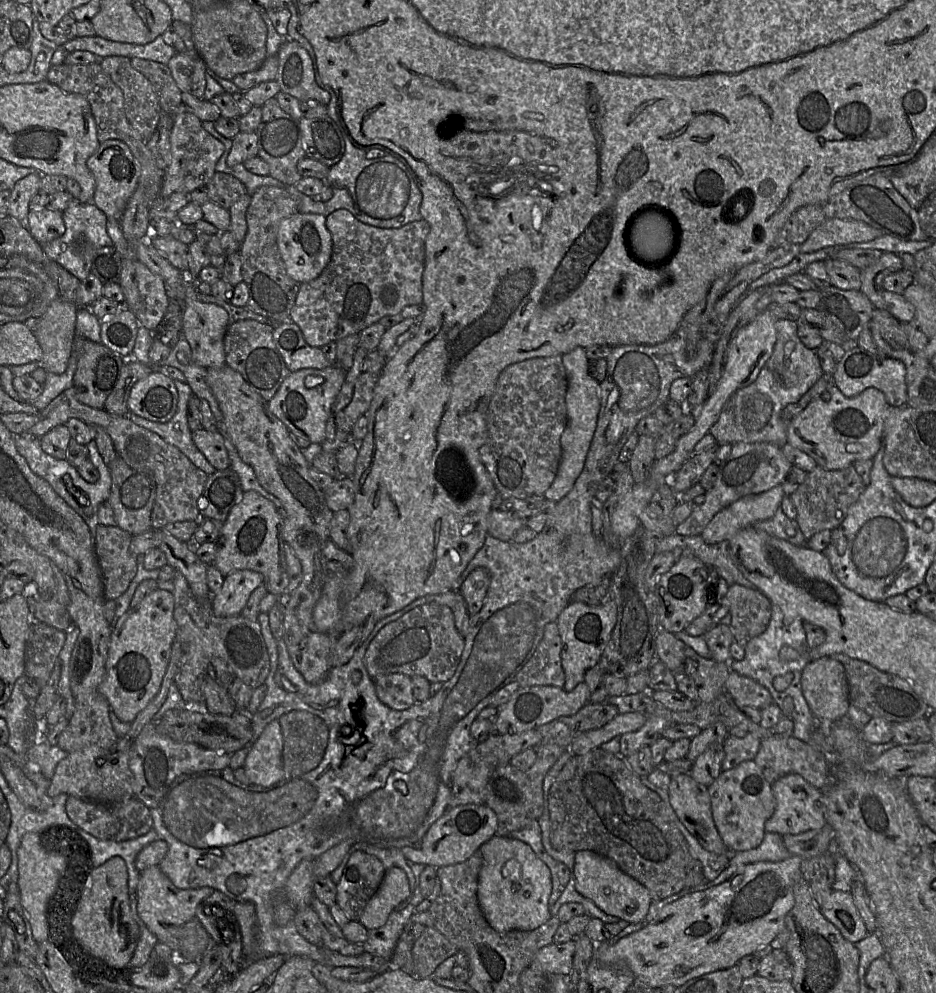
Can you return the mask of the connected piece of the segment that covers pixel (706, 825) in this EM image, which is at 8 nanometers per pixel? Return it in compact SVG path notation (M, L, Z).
M679 774L671 777L667 791L670 805L677 817L699 844L709 852L725 853L728 849L723 843L712 817L708 788L696 782L689 774Z

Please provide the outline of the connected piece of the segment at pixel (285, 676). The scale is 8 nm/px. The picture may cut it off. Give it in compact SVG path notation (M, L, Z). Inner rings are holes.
M674 334L665 342L659 343L657 345L622 345L611 347L611 352L605 359L606 375L604 380L599 383L600 409L597 418L597 425L581 474L575 481L572 489L568 492L568 494L556 503L555 508L549 514L546 520L544 528L541 532L537 533L534 539L525 543L518 544L514 542L500 541L489 534L486 536L482 548L476 553L473 560L469 562L466 569L461 574L460 580L456 580L453 585L453 590L458 591L461 584L474 569L479 567L487 569L490 575L490 585L483 600L482 608L477 614L469 617L468 632L464 637L464 648L455 673L448 681L442 683L442 686L437 693L428 697L428 699L426 699L425 701L415 702L410 708L402 711L392 710L388 708L377 698L374 681L369 676L364 663L364 657L369 644L379 633L379 631L385 625L399 619L406 612L416 607L427 604L425 597L418 598L409 605L405 606L403 609L379 620L369 636L355 651L352 658L347 663L339 667L331 667L327 672L326 677L317 684L310 684L305 681L303 676L294 667L285 641L278 641L274 638L269 625L268 613L259 613L257 621L260 624L261 633L269 655L270 670L264 682L264 685L266 686L265 697L259 705L257 711L251 715L251 744L259 738L265 726L271 721L278 720L282 715L290 711L303 710L320 717L329 729L328 744L323 759L321 760L320 764L312 771L297 777L285 778L282 781L269 787L261 787L251 784L244 785L241 782L237 781L233 775L233 770L244 766L245 758L249 752L249 747L244 747L231 754L229 766L222 770L208 770L197 773L183 774L179 776L171 784L167 794L160 802L160 804L155 808L150 809L151 817L153 820L153 828L160 836L160 840L164 840L168 844L168 852L158 866L161 871L170 879L175 887L179 889L197 889L207 886L224 893L236 902L252 902L254 904L257 917L257 925L253 958L267 957L275 954L280 954L283 956L296 955L300 957L308 957L314 962L324 964L326 966L329 966L330 968L353 966L370 969L376 973L382 973L383 971L391 967L390 959L384 959L367 952L364 952L358 956L344 956L323 946L313 945L298 933L294 925L294 919L292 919L284 926L277 925L274 921L274 899L278 894L281 893L287 879L300 861L304 859L315 860L319 855L343 841L350 840L354 841L354 843L366 843L379 848L401 849L402 847L406 846L413 848L418 848L420 846L422 838L424 837L430 826L436 820L438 820L448 809L451 777L458 760L479 743L470 735L470 726L472 722L477 718L479 712L485 707L488 707L491 698L501 688L511 683L512 681L515 681L516 674L520 671L520 669L525 665L525 663L530 659L530 657L537 649L537 646L543 638L545 626L550 622L556 622L559 614L571 602L571 597L577 589L585 586L597 587L599 585L606 585L608 587L613 574L620 566L621 554L620 549L614 549L608 546L604 542L604 540L601 537L596 536L592 530L591 505L593 504L594 494L599 484L608 476L613 466L618 462L620 451L630 434L635 431L637 423L644 417L652 415L660 405L662 405L666 400L669 399L670 386L674 380L682 377L692 378L701 369L706 367L708 368L712 361L714 346L715 343L712 343L703 338L698 342L694 355L688 356L686 352L686 341L679 335ZM354 728L360 729L360 739L354 745L345 746L345 744L342 744L342 730L349 732L349 734L351 735L351 733L354 732Z

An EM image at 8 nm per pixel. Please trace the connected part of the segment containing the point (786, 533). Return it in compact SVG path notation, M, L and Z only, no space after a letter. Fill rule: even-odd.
M777 509L775 515L767 520L758 521L753 524L756 530L764 531L770 536L785 540L796 546L807 546L807 540L804 537L796 519L789 519L781 509Z

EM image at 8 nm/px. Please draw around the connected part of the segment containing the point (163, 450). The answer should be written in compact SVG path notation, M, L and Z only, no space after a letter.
M74 387L63 391L40 411L38 422L27 433L40 438L53 428L65 425L69 419L79 419L89 426L102 427L111 438L116 454L129 467L153 473L156 495L151 512L152 529L162 529L173 522L200 519L201 496L208 475L197 468L177 447L166 443L155 433L134 424L126 416L113 415L104 409L94 409L80 403L75 398Z

